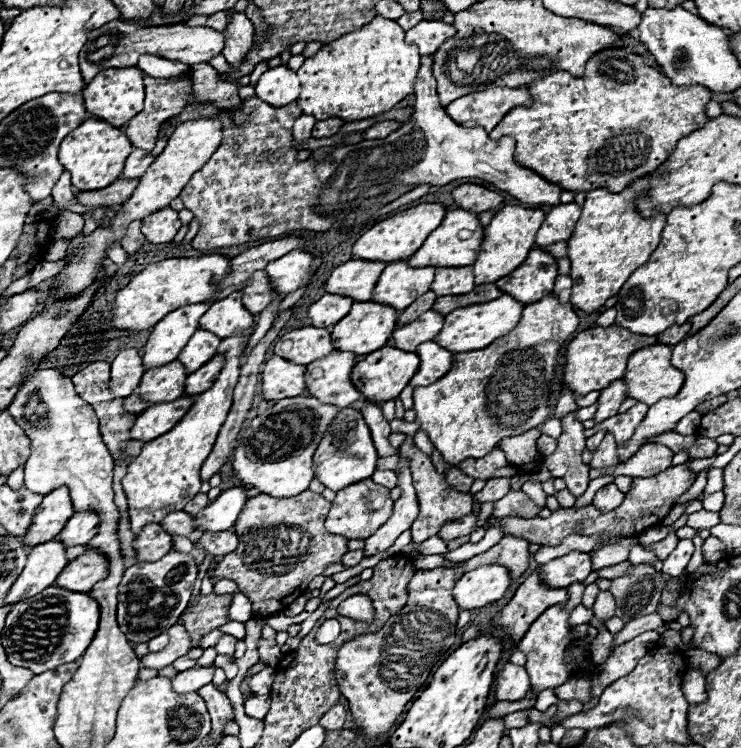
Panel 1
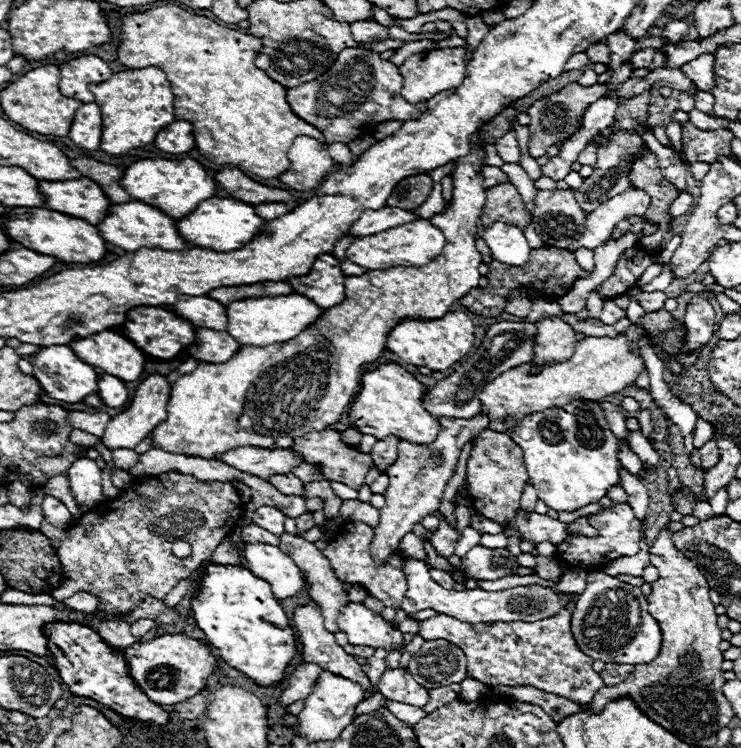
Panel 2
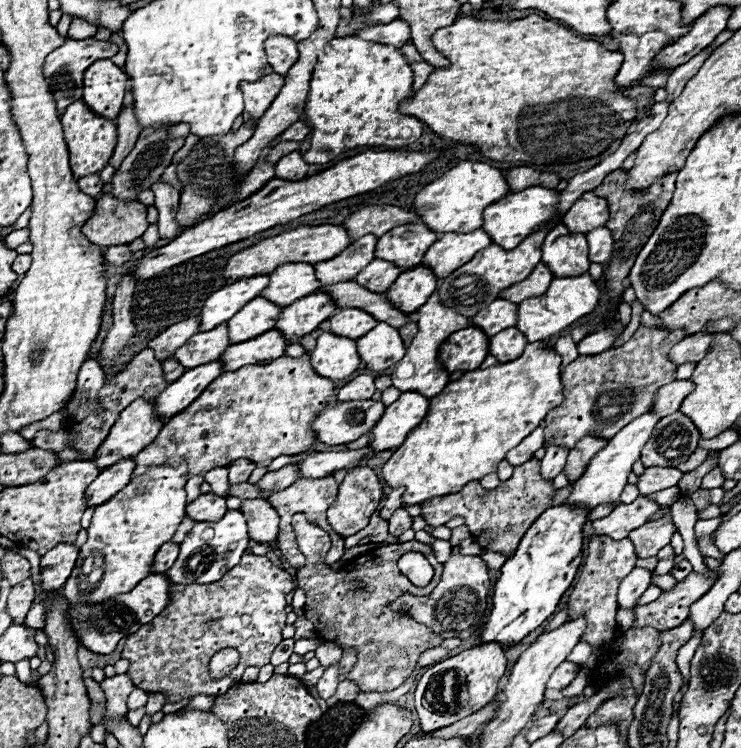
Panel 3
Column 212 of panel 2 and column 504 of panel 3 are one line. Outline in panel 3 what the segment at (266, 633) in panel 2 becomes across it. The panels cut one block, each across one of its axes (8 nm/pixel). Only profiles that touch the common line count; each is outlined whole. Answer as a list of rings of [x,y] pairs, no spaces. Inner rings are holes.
[[[556,506],[544,510],[536,522],[528,528],[524,538],[520,540],[516,552],[506,560],[506,564],[500,568],[500,576],[496,578],[494,584],[494,596],[492,596],[492,612],[488,616],[486,626],[480,632],[480,642],[498,642],[502,648],[512,648],[520,644],[532,630],[536,630],[544,620],[548,620],[562,598],[562,594],[570,588],[578,566],[582,562],[582,526],[586,524],[588,512],[582,508],[572,508],[572,506]]]

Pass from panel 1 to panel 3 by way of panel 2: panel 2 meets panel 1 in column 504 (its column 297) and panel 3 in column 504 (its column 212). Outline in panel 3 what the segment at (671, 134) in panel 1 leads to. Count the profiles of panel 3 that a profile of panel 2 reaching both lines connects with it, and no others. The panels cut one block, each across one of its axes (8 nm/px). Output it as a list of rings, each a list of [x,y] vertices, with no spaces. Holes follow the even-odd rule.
[[[526,16],[522,20],[512,20],[512,22],[492,22],[492,20],[476,20],[476,18],[458,18],[452,26],[440,28],[434,36],[432,36],[434,46],[450,60],[448,68],[442,70],[434,70],[428,78],[428,82],[422,86],[422,90],[414,92],[408,100],[404,100],[400,104],[400,110],[408,116],[414,116],[418,120],[422,120],[426,126],[430,126],[438,136],[460,142],[460,144],[468,144],[472,148],[476,148],[482,156],[492,158],[496,162],[530,162],[530,164],[572,164],[572,162],[580,162],[580,160],[588,160],[588,158],[596,158],[600,156],[604,150],[608,150],[614,142],[620,142],[626,138],[628,122],[636,122],[638,120],[638,108],[636,102],[630,100],[628,96],[624,96],[620,92],[620,88],[614,84],[616,72],[622,66],[624,56],[620,52],[612,52],[608,48],[604,48],[600,42],[596,40],[584,40],[580,36],[576,36],[572,30],[554,24],[550,20],[544,20],[540,16]]]

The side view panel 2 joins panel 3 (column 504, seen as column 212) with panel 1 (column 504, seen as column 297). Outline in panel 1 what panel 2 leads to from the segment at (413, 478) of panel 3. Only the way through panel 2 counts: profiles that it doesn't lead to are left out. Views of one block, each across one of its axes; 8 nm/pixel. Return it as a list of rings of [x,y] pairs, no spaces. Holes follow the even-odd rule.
[[[548,294],[524,308],[520,324],[510,334],[484,350],[456,354],[446,376],[430,386],[414,388],[416,422],[448,466],[458,466],[466,458],[484,458],[502,438],[524,434],[550,418],[548,392],[556,378],[562,348],[578,324],[580,318],[572,304],[560,304],[554,294]]]

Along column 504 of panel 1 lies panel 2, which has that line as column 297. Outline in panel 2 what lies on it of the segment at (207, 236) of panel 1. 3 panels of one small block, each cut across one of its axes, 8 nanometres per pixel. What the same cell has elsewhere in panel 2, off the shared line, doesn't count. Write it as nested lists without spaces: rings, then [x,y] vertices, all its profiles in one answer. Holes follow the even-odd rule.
[[[298,136],[292,142],[288,158],[292,166],[284,174],[280,174],[280,180],[298,192],[316,188],[332,168],[332,158],[328,156],[326,146],[308,136]]]

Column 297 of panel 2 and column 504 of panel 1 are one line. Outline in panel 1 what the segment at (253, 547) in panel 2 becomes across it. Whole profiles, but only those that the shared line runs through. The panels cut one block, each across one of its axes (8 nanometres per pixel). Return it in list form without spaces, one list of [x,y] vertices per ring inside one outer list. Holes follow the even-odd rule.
[[[488,564],[488,566],[478,566],[472,572],[466,572],[454,588],[454,600],[462,610],[472,610],[472,608],[482,608],[486,604],[492,604],[500,600],[512,578],[506,566],[502,564]]]

